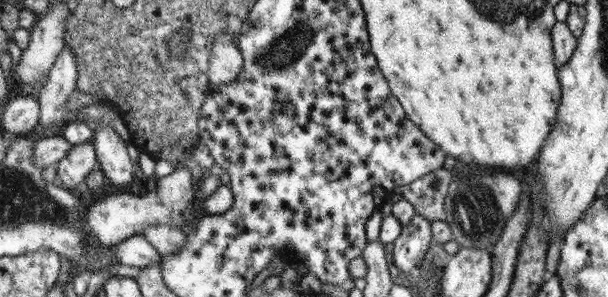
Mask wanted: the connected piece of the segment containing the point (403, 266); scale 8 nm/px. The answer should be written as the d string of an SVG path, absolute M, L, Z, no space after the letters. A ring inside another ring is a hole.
M417 214L409 224L403 226L401 234L393 242L393 262L403 274L415 273L418 263L426 255L427 249L433 243L431 222Z

